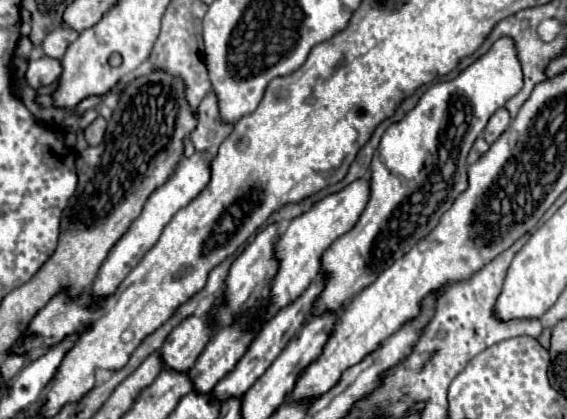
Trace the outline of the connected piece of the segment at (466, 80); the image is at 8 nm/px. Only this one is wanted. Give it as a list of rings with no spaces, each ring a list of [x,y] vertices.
[[[501,38],[485,56],[475,60],[455,80],[433,84],[401,122],[387,128],[371,160],[371,196],[359,222],[337,242],[333,242],[333,246],[329,246],[321,256],[321,276],[325,286],[319,298],[313,302],[313,314],[343,310],[343,306],[355,294],[371,286],[383,270],[387,270],[395,260],[403,258],[421,238],[431,234],[431,230],[439,224],[439,218],[467,188],[467,154],[473,142],[483,134],[489,118],[503,108],[505,102],[521,90],[521,86],[523,74],[513,42],[509,38]]]

